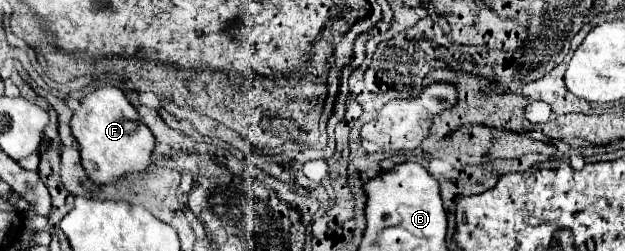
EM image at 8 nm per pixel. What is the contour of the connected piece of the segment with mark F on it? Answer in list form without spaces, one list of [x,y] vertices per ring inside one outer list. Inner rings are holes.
[[[100,86],[90,92],[70,122],[72,134],[78,140],[82,166],[92,182],[110,184],[130,172],[140,172],[150,164],[154,136],[140,120],[134,106],[126,100],[124,92],[114,86]]]

